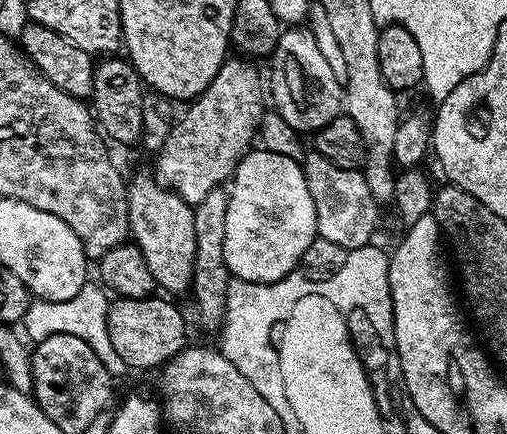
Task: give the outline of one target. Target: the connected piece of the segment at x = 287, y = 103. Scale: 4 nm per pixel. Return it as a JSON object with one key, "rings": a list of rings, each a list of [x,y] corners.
{"rings":[[[285,28],[281,31],[281,39],[279,44],[271,55],[271,63],[273,62],[273,71],[270,72],[269,78],[267,74],[267,82],[273,85],[273,98],[271,94],[271,102],[275,107],[275,111],[298,132],[316,132],[324,128],[327,124],[331,124],[331,120],[335,120],[343,110],[343,84],[339,80],[335,80],[335,72],[331,72],[331,67],[327,64],[327,59],[319,53],[319,44],[315,44],[315,36],[308,28]]]}

